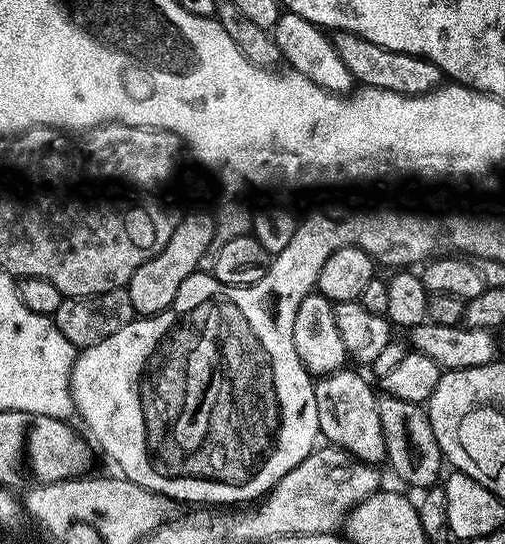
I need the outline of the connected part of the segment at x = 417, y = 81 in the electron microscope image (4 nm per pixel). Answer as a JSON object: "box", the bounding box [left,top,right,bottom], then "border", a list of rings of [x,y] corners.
{"box":[329,29,441,97],"border":[[[335,29],[329,35],[331,45],[349,69],[352,80],[367,83],[368,88],[381,87],[385,91],[397,91],[408,97],[426,95],[440,86],[441,72],[436,63],[418,55],[407,55],[403,51],[386,51],[362,35],[344,29]]]}

